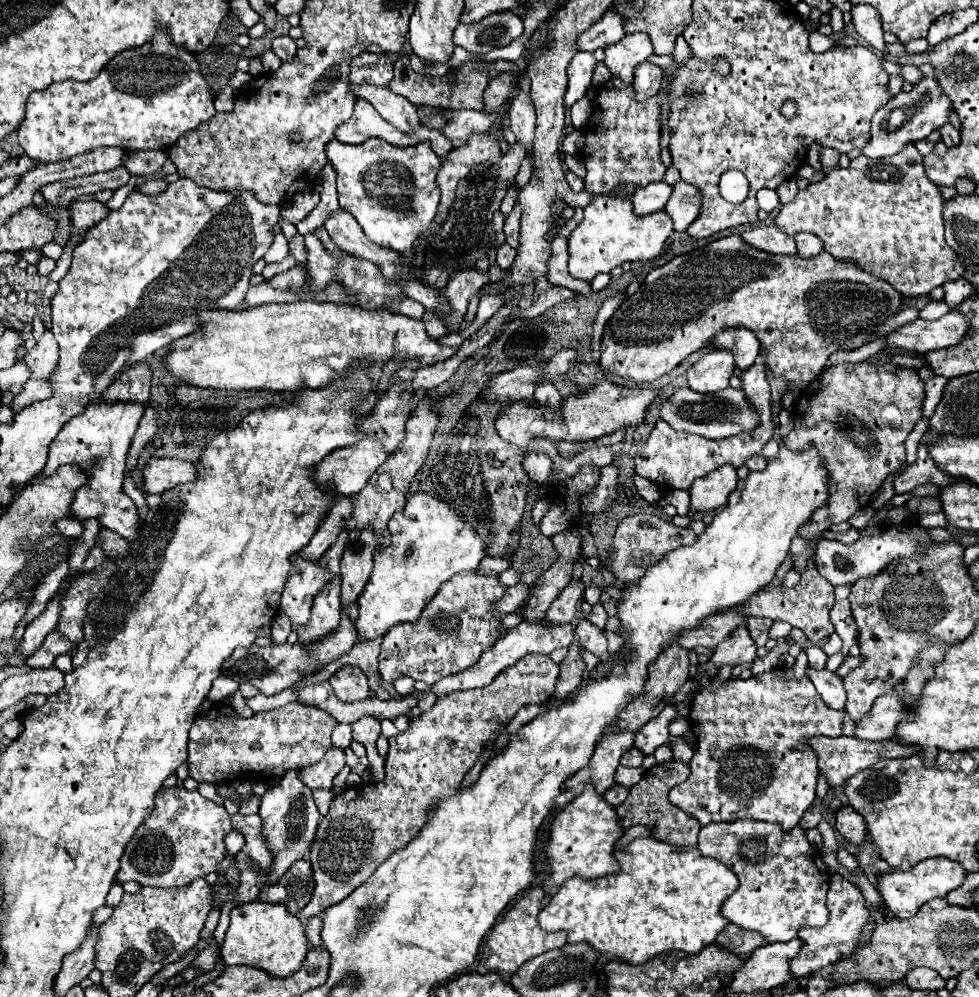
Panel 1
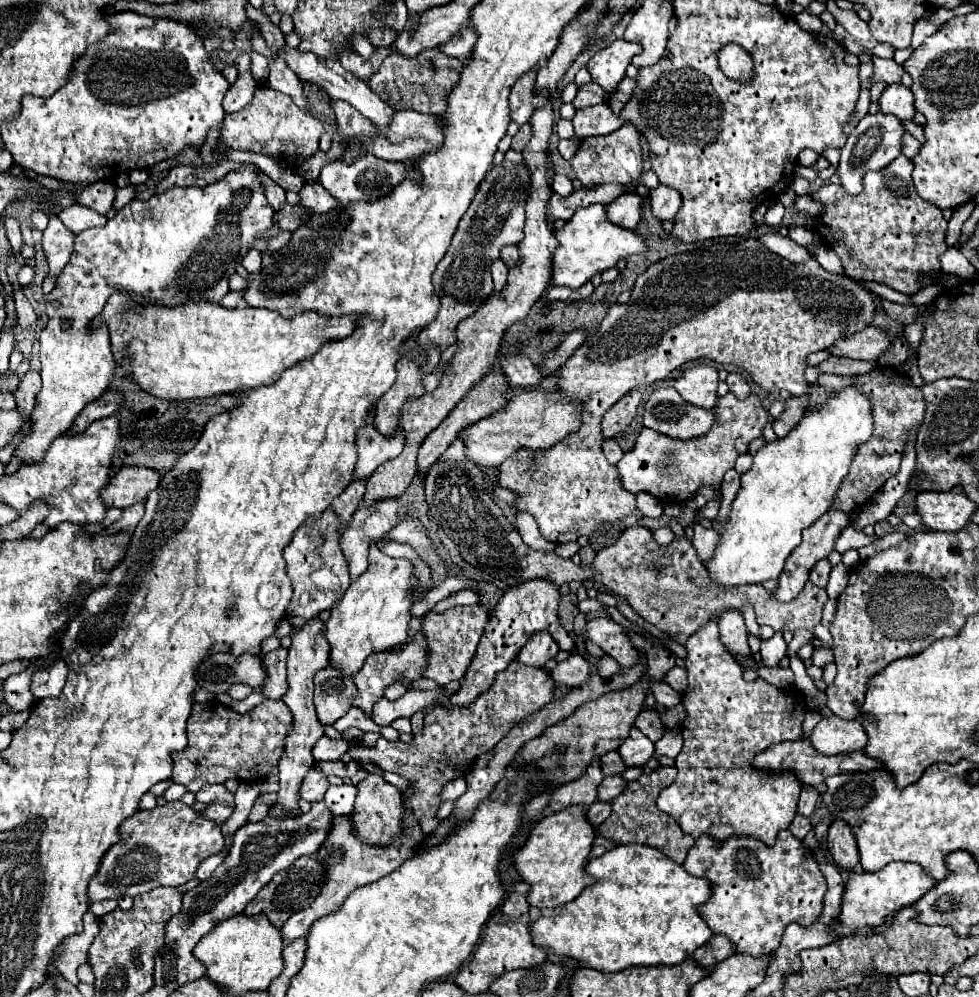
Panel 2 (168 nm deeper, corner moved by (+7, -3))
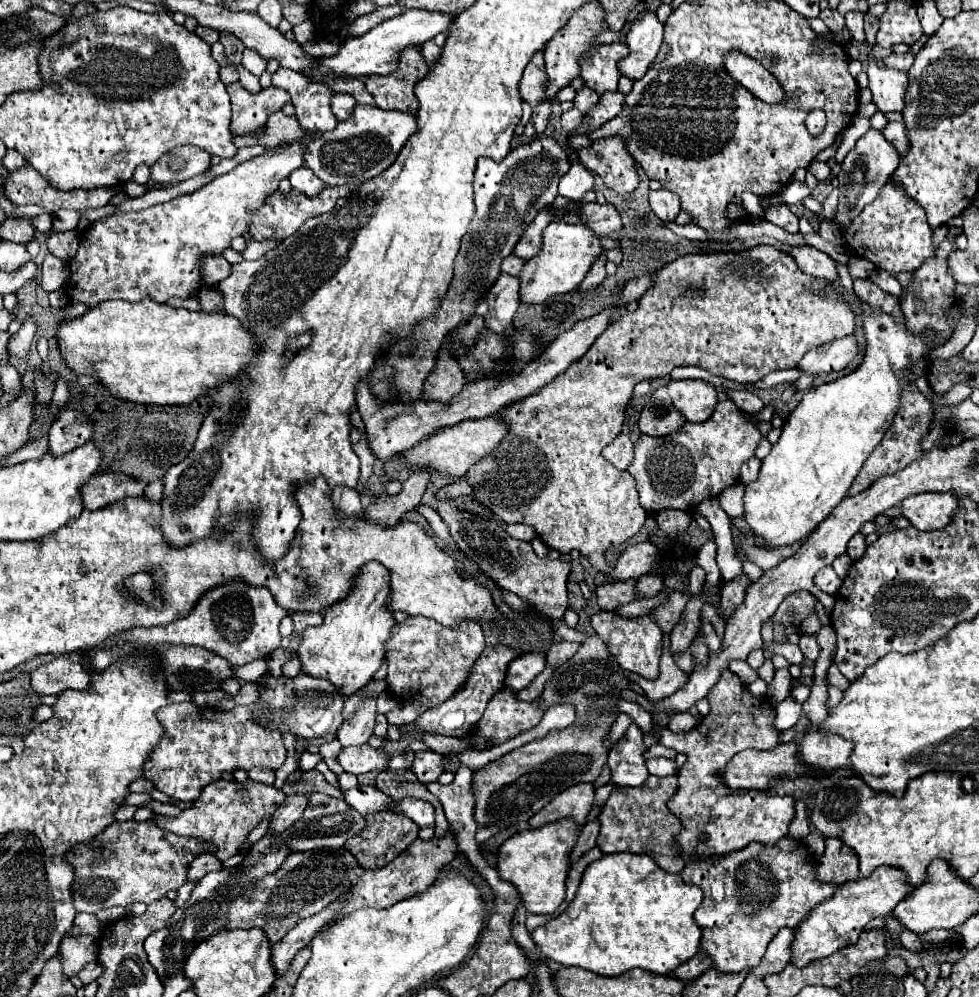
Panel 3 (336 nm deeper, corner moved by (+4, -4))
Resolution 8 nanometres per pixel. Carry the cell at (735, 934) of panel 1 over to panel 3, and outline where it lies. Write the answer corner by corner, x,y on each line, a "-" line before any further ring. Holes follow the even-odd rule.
698,953
694,955
692,959
688,959
686,963
678,965
674,971
672,971
672,977
680,979
680,981
692,981
696,979
698,975
702,975
704,971
710,969
710,959
704,955
704,953

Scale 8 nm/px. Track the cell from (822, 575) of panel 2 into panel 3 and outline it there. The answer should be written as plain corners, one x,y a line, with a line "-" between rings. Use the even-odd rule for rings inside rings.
824,567
822,571
818,571
814,577
814,583
820,591
826,591
830,595
838,593
838,575
832,567

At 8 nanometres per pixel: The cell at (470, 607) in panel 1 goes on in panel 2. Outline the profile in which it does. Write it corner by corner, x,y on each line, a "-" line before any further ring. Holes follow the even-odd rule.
419,630
415,634
415,638
411,642
407,642
405,646
401,646
399,650
383,650
379,654
371,654
371,658
367,658
367,662
363,664
359,674
353,676
353,682
357,686
357,696
353,700
353,706
359,706
367,714
371,714
373,704
379,698
383,698
383,692
389,684
393,684
397,680
407,680
407,682
423,680
423,670
427,670
427,640
425,640
425,634

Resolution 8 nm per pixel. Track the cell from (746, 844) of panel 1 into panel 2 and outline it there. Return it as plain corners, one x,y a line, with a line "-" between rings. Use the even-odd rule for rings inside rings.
791,830
779,832
775,846
767,846
759,838
715,842
715,838
703,834
695,840
683,866
689,874
713,882
713,894
707,904
699,906
699,914
703,912
707,926
715,934
725,934
737,946
737,952
751,956
773,952
791,922
811,928
821,918
825,878
811,850

